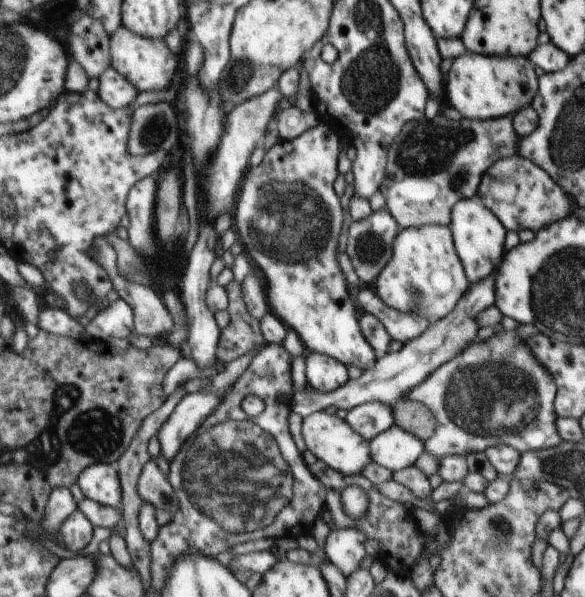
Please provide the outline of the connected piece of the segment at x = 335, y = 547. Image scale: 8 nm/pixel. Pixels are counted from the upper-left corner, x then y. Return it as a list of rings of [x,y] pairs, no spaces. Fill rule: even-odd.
[[[332,529],[325,544],[328,561],[348,578],[362,568],[361,562],[367,556],[364,549],[366,539],[359,529]]]

